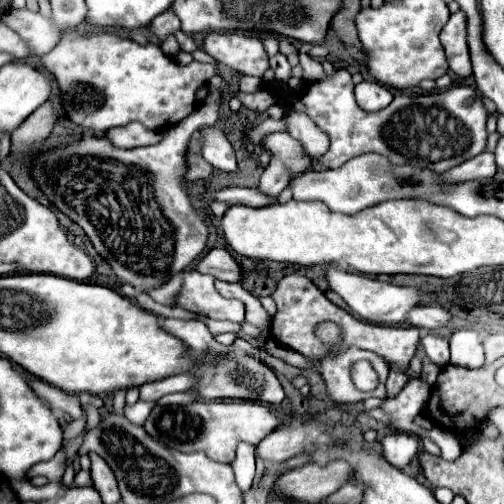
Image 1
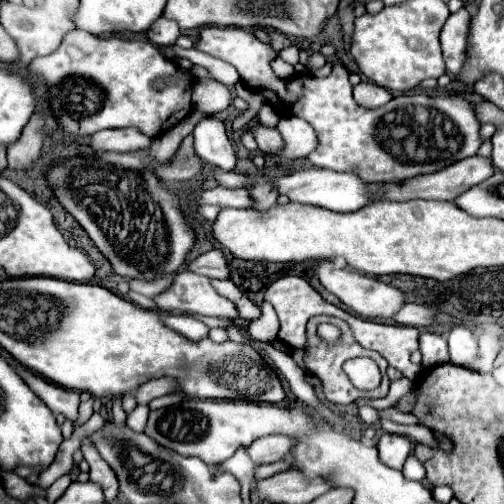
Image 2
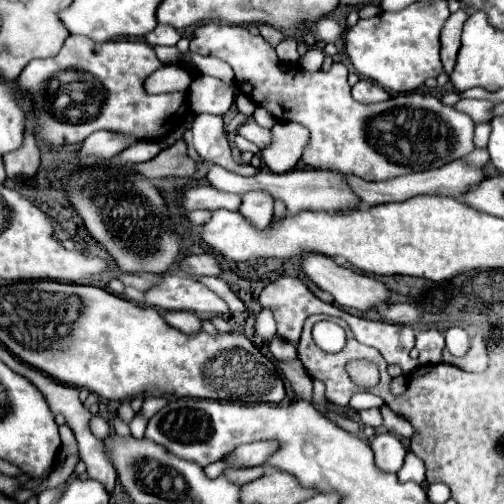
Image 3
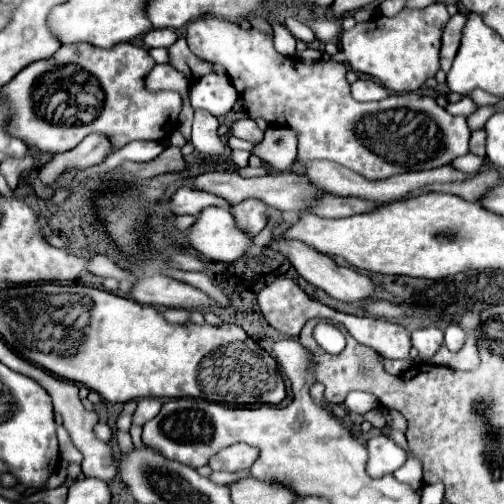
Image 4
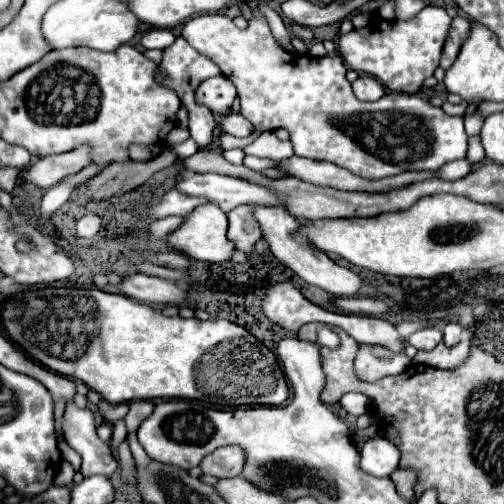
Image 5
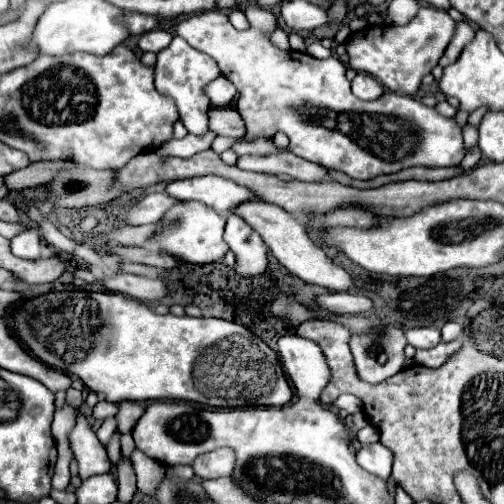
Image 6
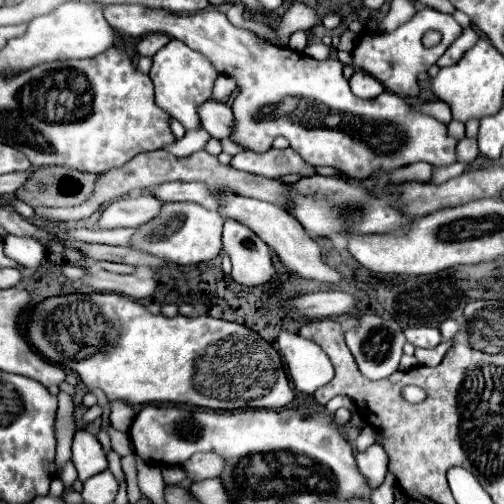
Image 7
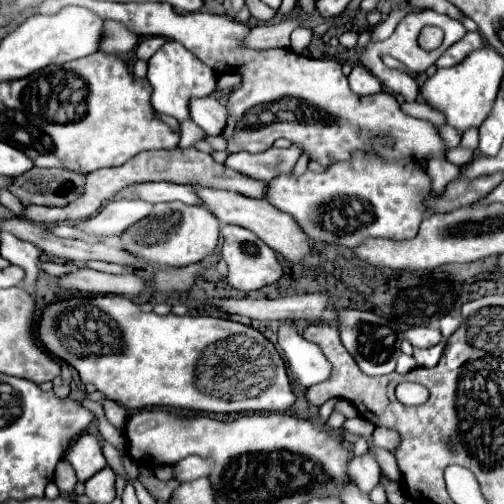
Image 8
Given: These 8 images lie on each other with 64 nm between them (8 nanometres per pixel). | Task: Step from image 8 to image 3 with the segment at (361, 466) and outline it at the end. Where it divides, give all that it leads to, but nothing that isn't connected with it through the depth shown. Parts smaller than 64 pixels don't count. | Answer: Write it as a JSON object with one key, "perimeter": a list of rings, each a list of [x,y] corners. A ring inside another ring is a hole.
{"perimeter":[[[390,432],[378,434],[378,436],[374,436],[370,446],[374,450],[376,468],[380,468],[382,472],[398,472],[402,468],[406,448],[394,434],[390,434]]]}

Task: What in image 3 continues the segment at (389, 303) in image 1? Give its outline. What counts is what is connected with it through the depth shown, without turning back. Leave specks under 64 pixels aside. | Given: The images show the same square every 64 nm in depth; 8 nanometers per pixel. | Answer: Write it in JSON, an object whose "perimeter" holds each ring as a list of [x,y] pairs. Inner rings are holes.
{"perimeter":[[[304,252],[300,256],[300,266],[304,270],[304,274],[322,290],[330,292],[334,296],[334,302],[340,304],[340,306],[346,306],[346,308],[356,308],[360,312],[366,312],[366,310],[372,310],[372,308],[382,308],[384,304],[388,304],[388,296],[390,296],[390,290],[378,282],[376,278],[368,276],[368,274],[362,274],[362,272],[354,272],[350,268],[342,268],[338,266],[332,258],[328,256],[322,256],[322,254],[314,254],[314,252]]]}

